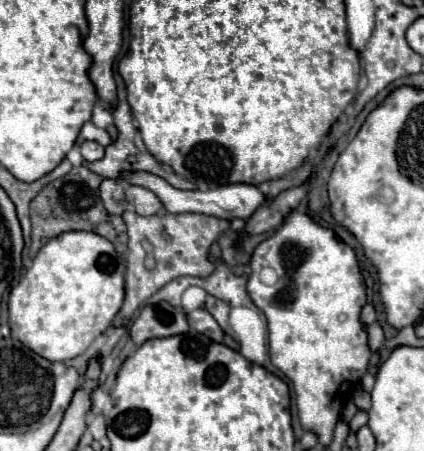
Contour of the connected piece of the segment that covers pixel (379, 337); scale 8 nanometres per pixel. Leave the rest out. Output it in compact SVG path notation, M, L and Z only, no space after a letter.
M379 322L371 324L371 326L367 328L367 334L369 334L369 344L371 344L371 350L375 352L375 350L383 344L383 328L381 328L381 324L379 324Z

